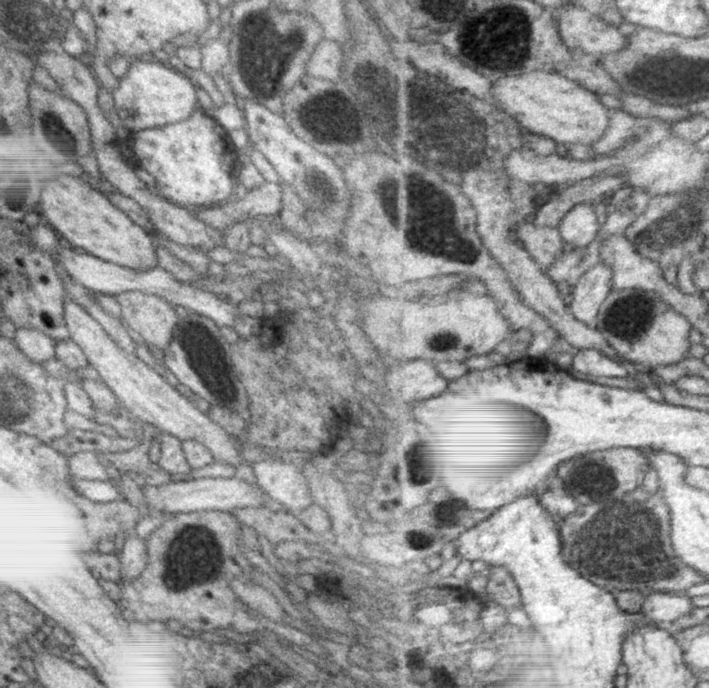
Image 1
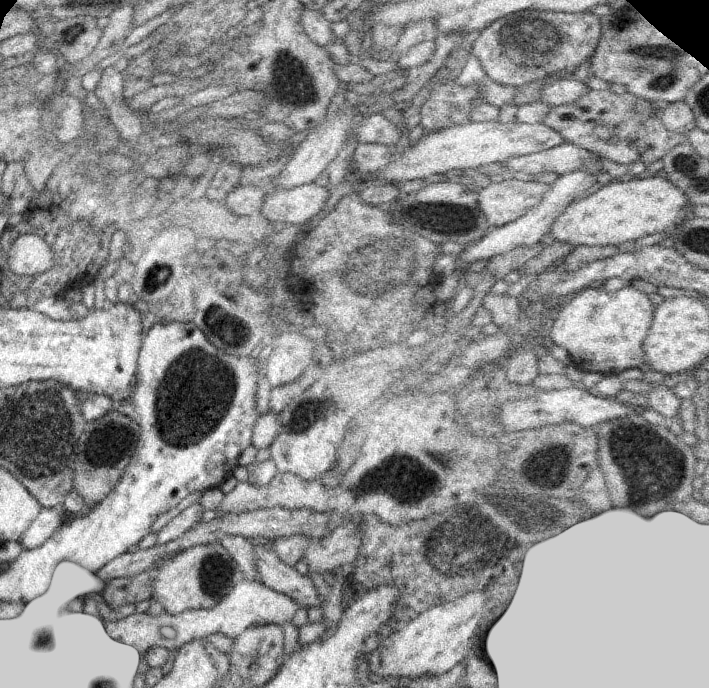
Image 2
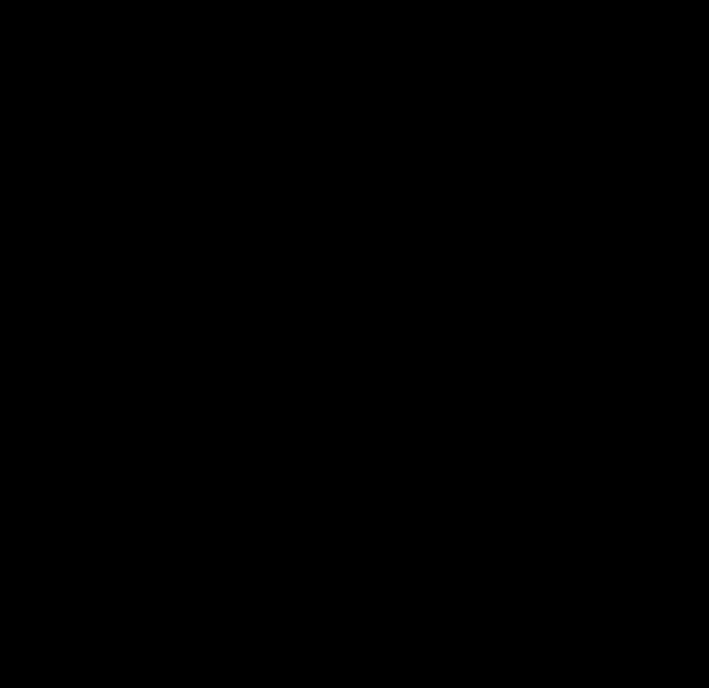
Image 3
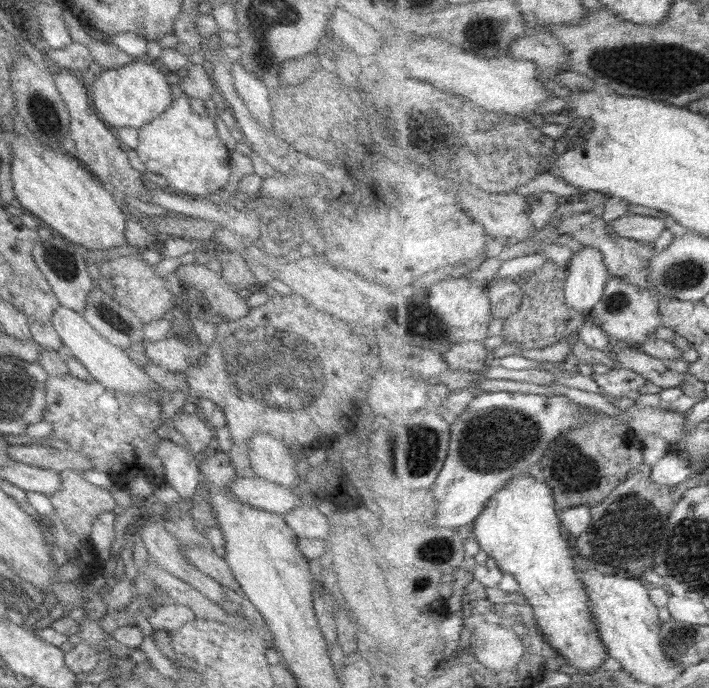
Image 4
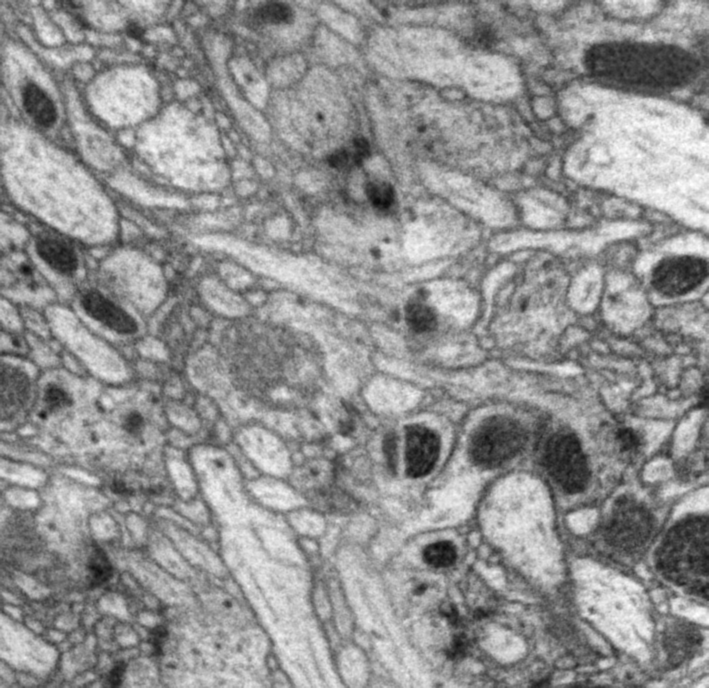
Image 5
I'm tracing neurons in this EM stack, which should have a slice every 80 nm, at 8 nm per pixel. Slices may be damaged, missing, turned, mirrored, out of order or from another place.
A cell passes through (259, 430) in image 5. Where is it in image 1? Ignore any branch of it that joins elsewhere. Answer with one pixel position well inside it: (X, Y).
(282, 483)

